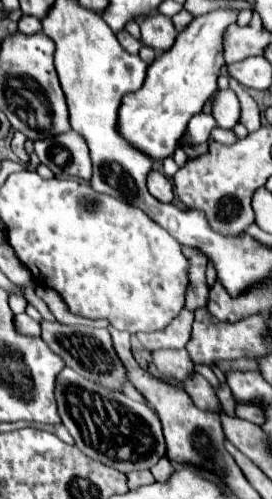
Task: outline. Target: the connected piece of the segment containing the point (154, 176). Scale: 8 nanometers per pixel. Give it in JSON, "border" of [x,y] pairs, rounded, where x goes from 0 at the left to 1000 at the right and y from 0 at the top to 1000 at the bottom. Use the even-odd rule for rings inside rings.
{"border":[[[555,343],[540,351],[540,379],[563,395],[577,395],[592,407],[629,407],[636,403],[636,371],[629,363],[585,347],[585,343]]]}

